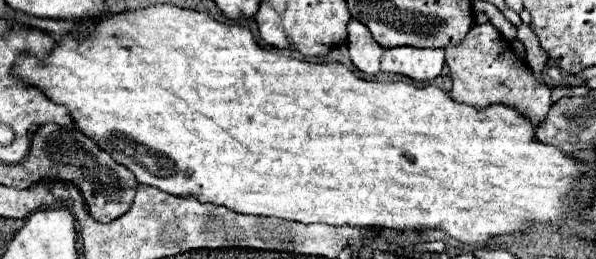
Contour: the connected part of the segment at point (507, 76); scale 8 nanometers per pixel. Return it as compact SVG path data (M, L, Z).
M491 22L473 26L463 44L449 44L445 48L445 62L451 68L453 86L449 94L455 102L475 106L477 110L489 108L493 104L511 106L535 126L545 120L551 108L551 88L531 76L531 70L513 54L511 44L505 42Z

